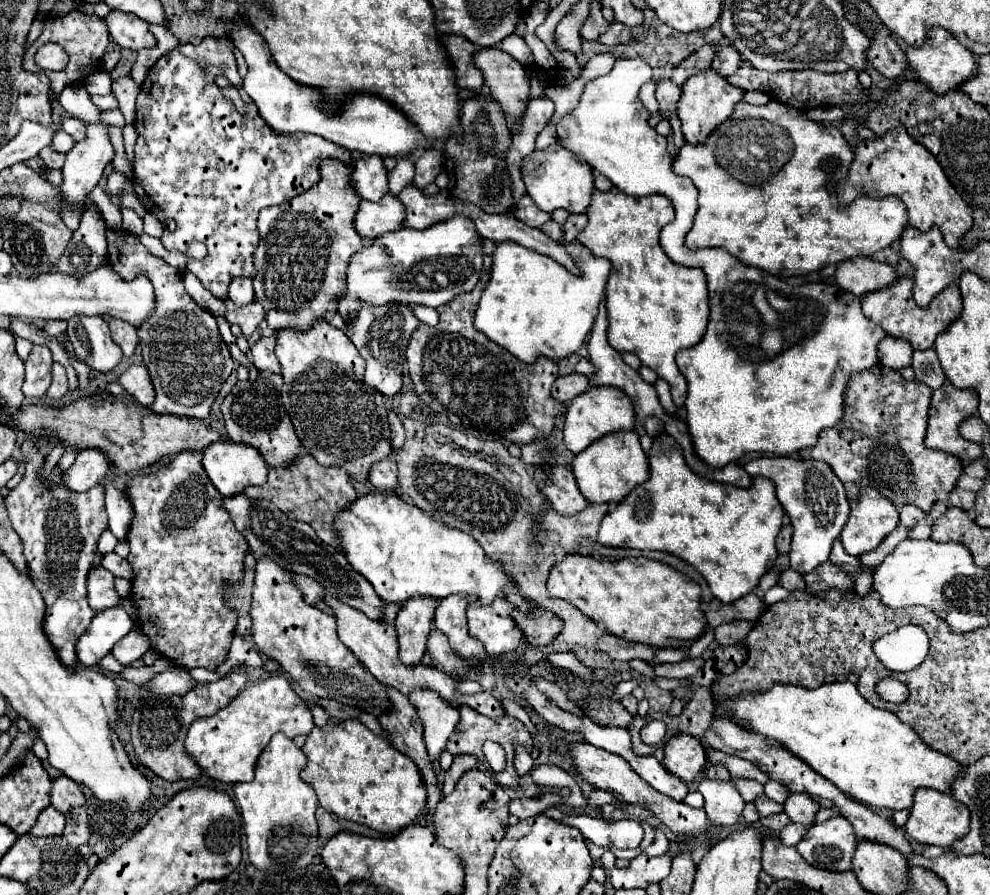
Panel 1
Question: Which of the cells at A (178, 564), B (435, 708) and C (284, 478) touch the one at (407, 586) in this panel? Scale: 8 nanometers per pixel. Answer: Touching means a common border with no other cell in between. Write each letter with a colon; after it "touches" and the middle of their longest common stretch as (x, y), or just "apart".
A: apart
B: apart
C: touches (335, 520)

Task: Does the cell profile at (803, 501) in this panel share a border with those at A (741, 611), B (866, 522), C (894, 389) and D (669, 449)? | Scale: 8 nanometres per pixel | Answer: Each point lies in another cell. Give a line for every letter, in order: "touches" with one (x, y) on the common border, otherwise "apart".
A: apart
B: touches (846, 521)
C: touches (835, 475)
D: touches (774, 490)

